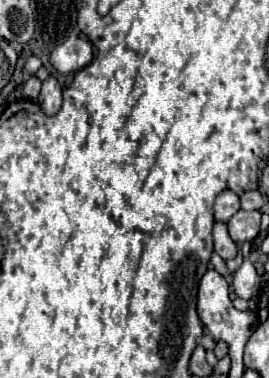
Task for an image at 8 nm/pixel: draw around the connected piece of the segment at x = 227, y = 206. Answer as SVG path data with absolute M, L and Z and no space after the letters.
M224 190L218 194L214 202L214 218L228 222L240 210L240 198L232 190Z

